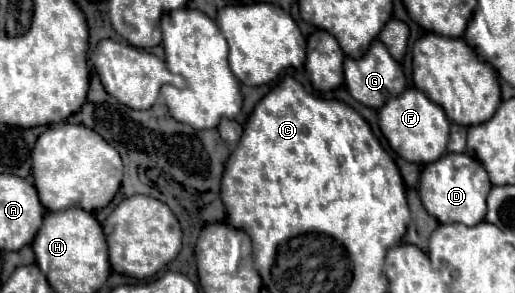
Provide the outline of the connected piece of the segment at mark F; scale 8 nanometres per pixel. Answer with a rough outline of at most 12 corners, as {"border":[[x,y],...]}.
{"border":[[416,88],[392,96],[378,124],[414,164],[446,154],[450,122]]}

